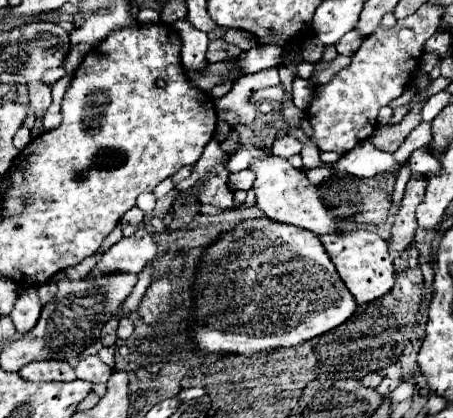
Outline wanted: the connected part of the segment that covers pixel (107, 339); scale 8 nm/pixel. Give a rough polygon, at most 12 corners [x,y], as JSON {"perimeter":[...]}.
{"perimeter":[[110,317],[102,327],[102,343],[116,343],[120,317]]}

